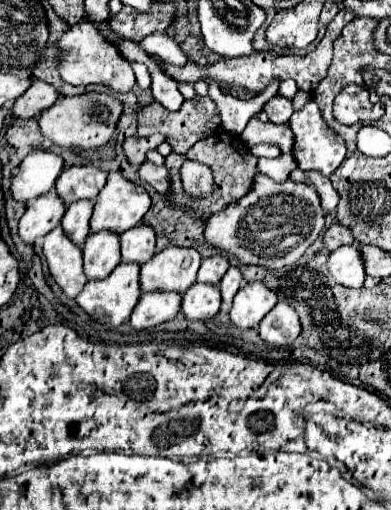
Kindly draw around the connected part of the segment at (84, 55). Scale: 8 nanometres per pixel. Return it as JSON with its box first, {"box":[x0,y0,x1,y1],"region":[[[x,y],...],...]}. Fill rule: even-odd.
{"box":[57,23,135,93],"region":[[[89,23],[85,25],[71,25],[65,35],[57,41],[57,47],[61,49],[61,77],[65,83],[71,85],[89,85],[89,83],[99,83],[107,85],[115,93],[127,93],[135,85],[135,75],[131,69],[131,63],[121,57],[121,51],[105,41]]]}

